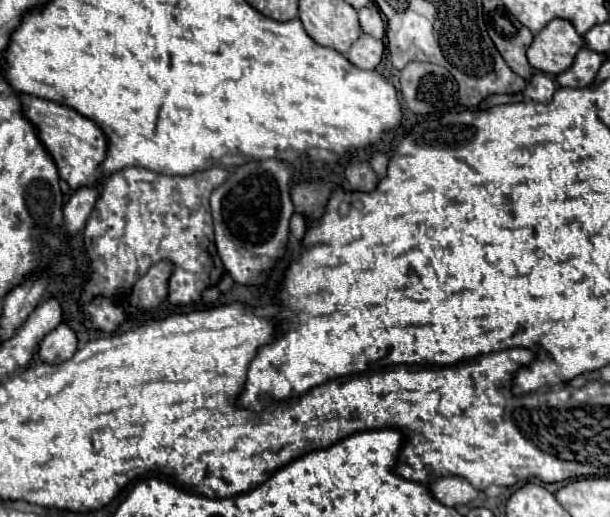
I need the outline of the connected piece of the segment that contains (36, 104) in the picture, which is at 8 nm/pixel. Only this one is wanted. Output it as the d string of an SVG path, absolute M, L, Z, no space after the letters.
M18 95L22 103L24 117L36 127L38 139L42 141L48 155L54 159L60 177L72 187L78 189L80 185L94 185L100 181L100 163L106 155L106 137L104 133L86 117L76 113L66 105L58 105L54 101L38 99L32 95Z

